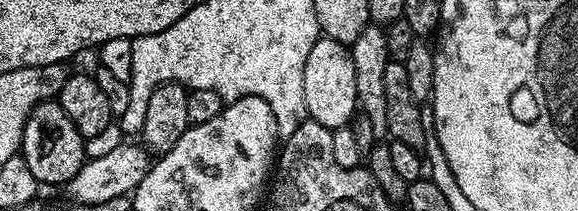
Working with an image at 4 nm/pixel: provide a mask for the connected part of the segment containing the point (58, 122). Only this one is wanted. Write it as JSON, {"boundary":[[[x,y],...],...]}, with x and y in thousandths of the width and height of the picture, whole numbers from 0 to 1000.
{"boundary":[[[92,469],[73,479],[59,507],[55,540],[48,540],[35,735],[42,749],[42,768],[48,768],[55,825],[62,825],[67,877],[73,882],[119,872],[151,763],[147,659],[138,616],[125,597],[125,559],[118,559],[118,540],[111,540],[107,507]]]}

